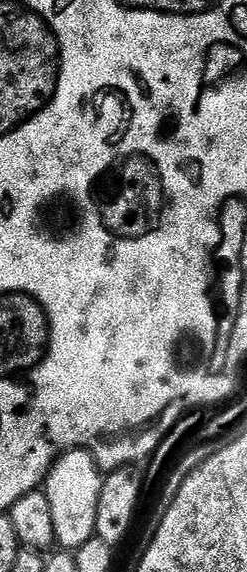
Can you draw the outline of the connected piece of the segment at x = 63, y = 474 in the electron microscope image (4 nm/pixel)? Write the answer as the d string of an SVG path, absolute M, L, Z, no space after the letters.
M69 450L66 454L60 454L51 465L51 471L47 473L45 493L53 516L55 541L64 551L79 550L81 544L95 537L97 500L101 500L104 477L104 471L99 469L87 450Z

